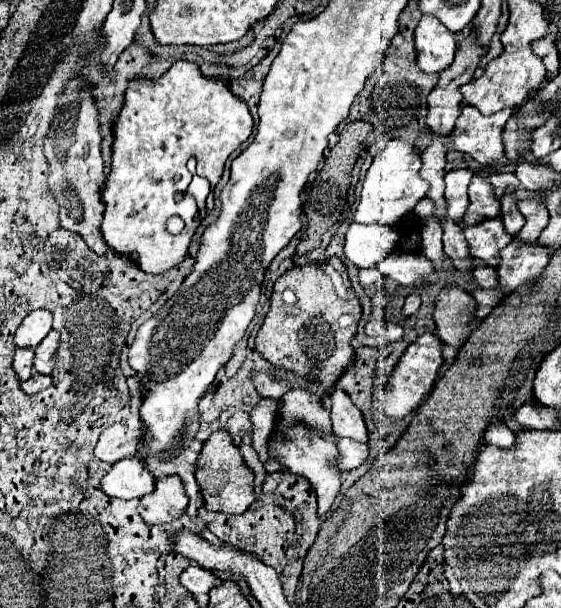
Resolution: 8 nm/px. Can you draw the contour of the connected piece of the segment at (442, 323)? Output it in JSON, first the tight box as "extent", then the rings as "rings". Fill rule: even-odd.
{"extent":[435,286,475,348],"rings":[[[449,286],[439,292],[435,300],[435,326],[437,336],[455,348],[461,348],[461,336],[467,336],[467,328],[473,324],[475,300],[459,286]]]}

